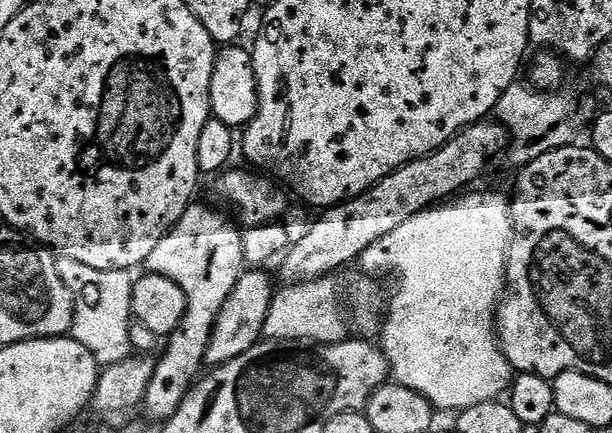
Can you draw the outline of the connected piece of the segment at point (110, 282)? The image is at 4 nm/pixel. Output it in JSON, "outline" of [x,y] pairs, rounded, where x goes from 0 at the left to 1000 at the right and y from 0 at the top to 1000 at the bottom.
{"outline":[[[93,594],[96,644],[109,654],[119,684],[119,785],[136,792],[142,811],[157,829],[160,845],[186,843],[208,829],[219,813],[211,755],[217,741],[214,681],[217,679],[219,633],[212,624],[155,626],[123,598]]]}

